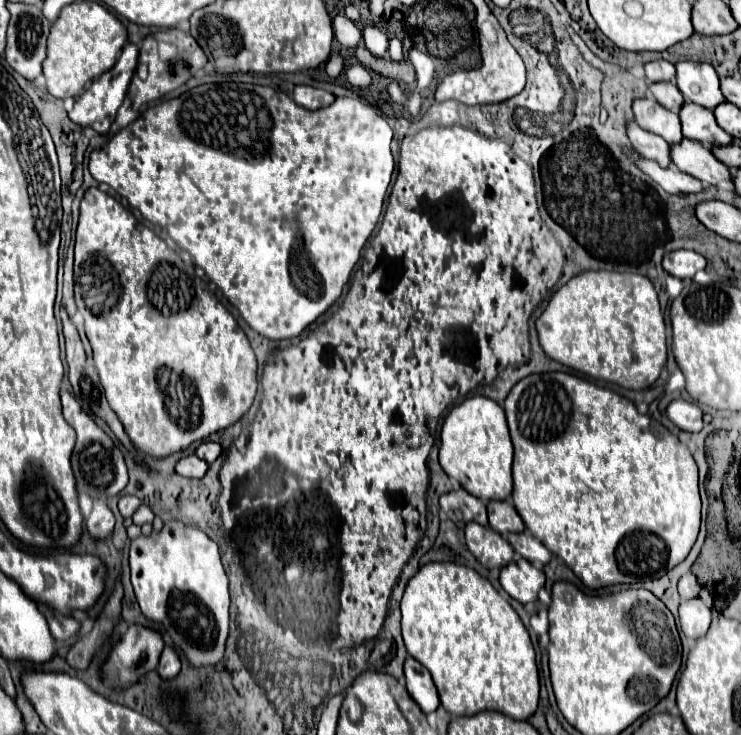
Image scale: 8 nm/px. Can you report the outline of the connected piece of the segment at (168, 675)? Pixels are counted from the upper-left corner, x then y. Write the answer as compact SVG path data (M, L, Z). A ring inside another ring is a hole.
M165 648L161 654L161 660L159 660L159 666L157 666L157 674L163 680L171 680L179 674L179 670L181 670L179 656L173 652L173 648Z

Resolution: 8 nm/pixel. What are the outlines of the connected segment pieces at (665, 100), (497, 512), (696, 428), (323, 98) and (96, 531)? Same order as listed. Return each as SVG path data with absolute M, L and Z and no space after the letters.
M655 82L655 84L649 84L649 92L655 96L655 100L673 110L675 114L681 110L681 106L685 104L683 100L683 94L677 90L677 86L673 82Z
M489 502L489 526L493 526L501 534L509 532L521 532L525 530L525 524L519 516L519 512L507 504L507 502Z
M673 400L667 406L667 416L673 424L687 432L701 432L703 428L703 412L697 404L687 400Z
M295 86L293 100L307 110L319 110L323 106L329 106L335 100L335 96L327 90L319 90L313 86Z
M95 500L93 512L87 518L87 532L93 540L105 540L111 536L115 526L115 516L103 500Z

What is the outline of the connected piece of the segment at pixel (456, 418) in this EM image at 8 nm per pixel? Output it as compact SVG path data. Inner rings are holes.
M471 396L465 398L459 406L455 406L441 428L441 448L439 462L443 470L461 482L461 486L473 496L489 502L489 500L505 500L513 490L511 478L511 462L513 462L513 444L509 438L509 428L505 420L503 408L485 398Z

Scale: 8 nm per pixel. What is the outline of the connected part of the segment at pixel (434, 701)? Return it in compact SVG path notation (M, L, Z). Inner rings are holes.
M411 656L405 660L405 680L407 680L409 696L419 704L419 708L425 714L435 712L439 708L437 688L433 684L429 670Z

